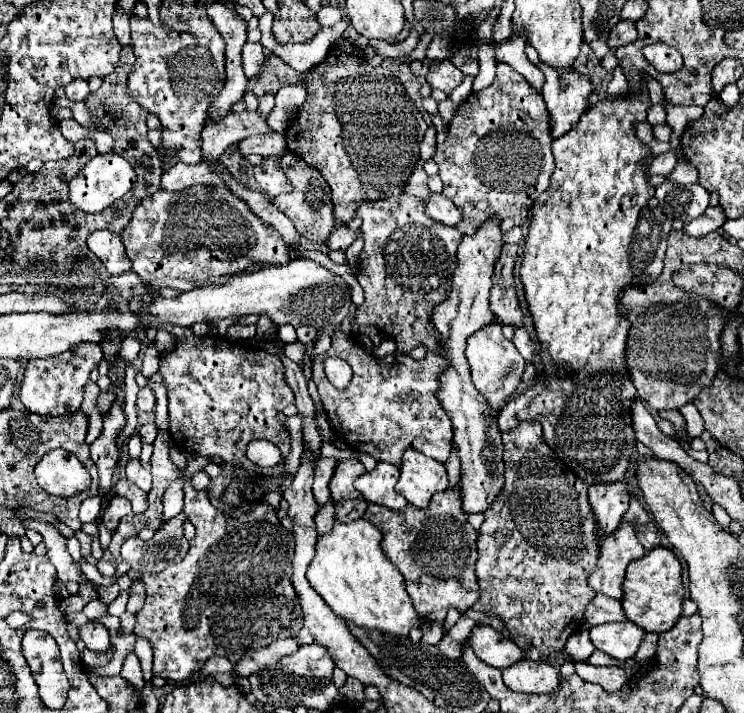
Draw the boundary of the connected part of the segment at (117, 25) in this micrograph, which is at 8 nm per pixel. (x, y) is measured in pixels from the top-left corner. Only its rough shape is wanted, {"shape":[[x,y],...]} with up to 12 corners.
{"shape":[[114,10],[114,32],[122,46],[130,44],[130,14]]}

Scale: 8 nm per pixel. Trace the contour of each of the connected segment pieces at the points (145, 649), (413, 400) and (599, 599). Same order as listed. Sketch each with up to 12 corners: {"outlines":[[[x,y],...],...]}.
{"outlines":[[[138,638],[134,652],[140,658],[144,678],[152,678],[152,648]],[[342,330],[312,370],[342,442],[400,466],[412,446],[448,460],[440,356],[376,358]],[[598,594],[586,608],[586,626],[624,622],[620,600]]]}

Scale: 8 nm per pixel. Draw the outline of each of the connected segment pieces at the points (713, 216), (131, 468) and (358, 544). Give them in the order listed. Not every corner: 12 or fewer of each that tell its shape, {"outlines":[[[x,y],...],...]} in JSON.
{"outlines":[[[710,206],[684,224],[688,236],[702,238],[724,224],[722,208]],[[138,458],[126,464],[130,478],[144,492],[150,490],[150,470]],[[364,518],[334,520],[306,578],[338,616],[408,636],[422,620]]]}

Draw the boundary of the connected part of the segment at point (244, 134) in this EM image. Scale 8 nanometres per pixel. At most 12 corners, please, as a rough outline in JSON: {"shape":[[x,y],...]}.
{"shape":[[228,112],[202,130],[202,156],[224,150],[252,134],[270,132],[258,112]]}

